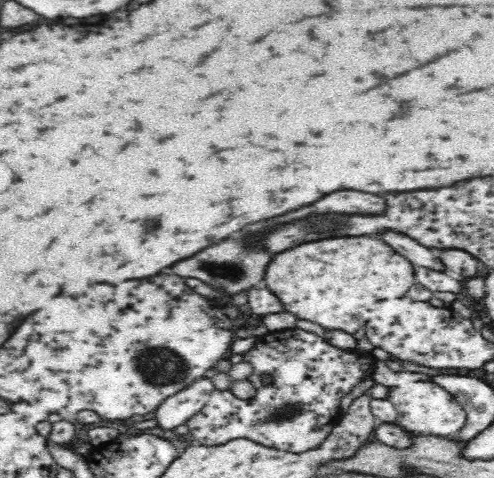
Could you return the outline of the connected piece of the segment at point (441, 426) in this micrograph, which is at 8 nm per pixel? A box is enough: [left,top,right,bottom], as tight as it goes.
[388,381,467,437]

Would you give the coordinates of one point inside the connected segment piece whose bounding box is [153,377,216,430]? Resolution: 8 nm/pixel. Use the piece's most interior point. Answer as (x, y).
(176, 410)

